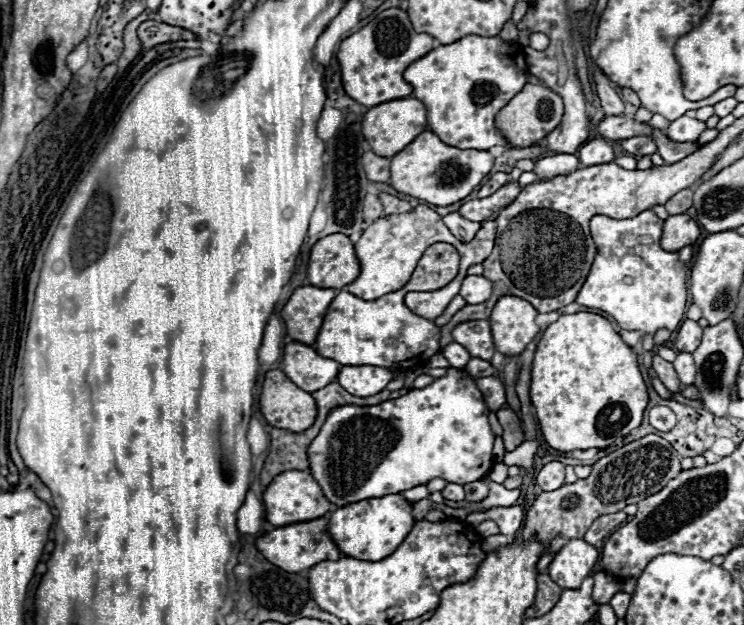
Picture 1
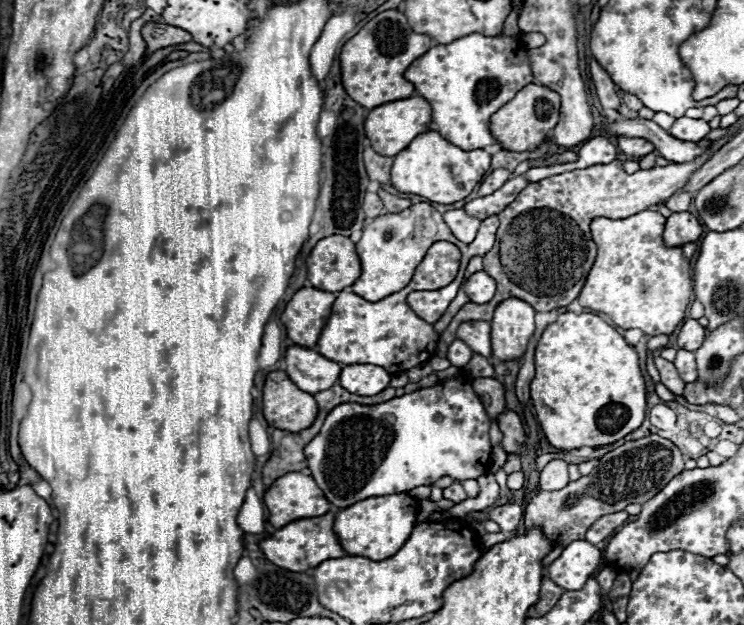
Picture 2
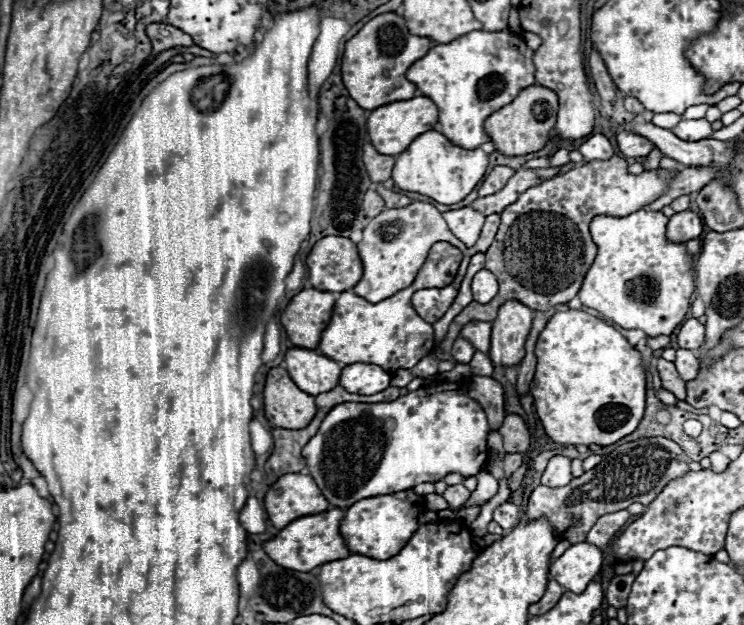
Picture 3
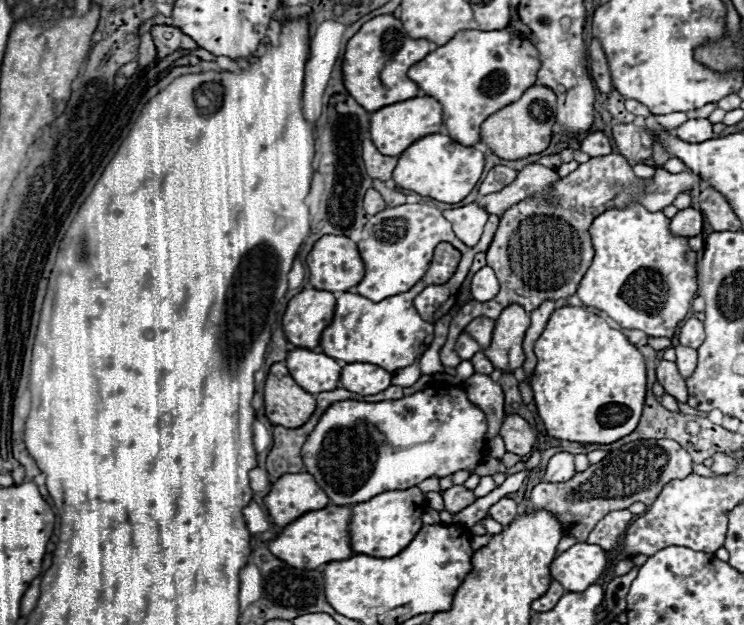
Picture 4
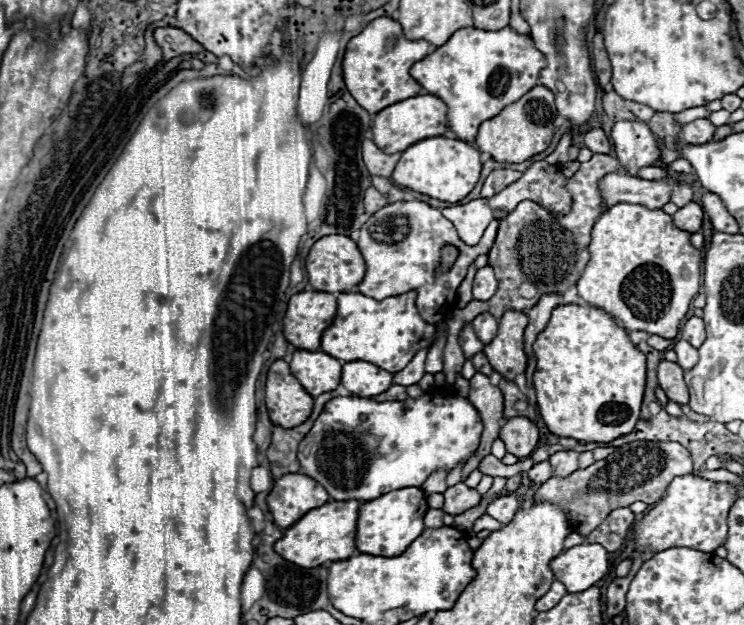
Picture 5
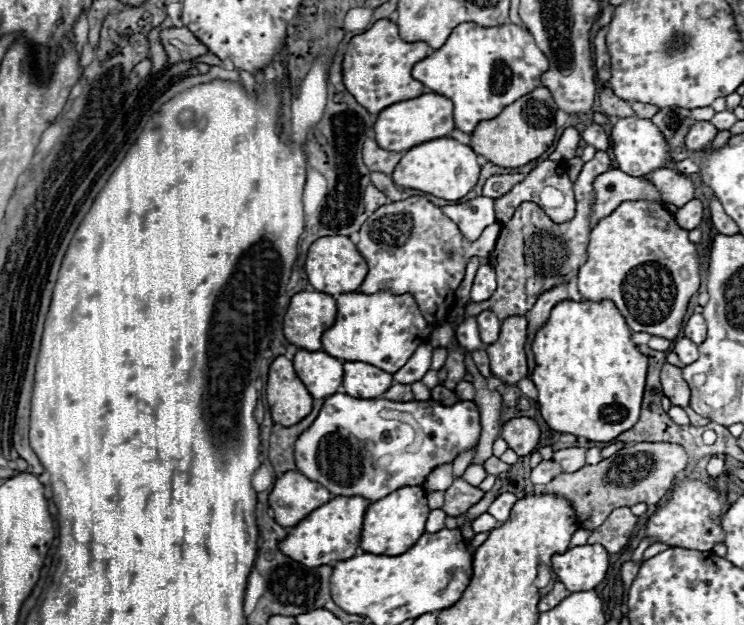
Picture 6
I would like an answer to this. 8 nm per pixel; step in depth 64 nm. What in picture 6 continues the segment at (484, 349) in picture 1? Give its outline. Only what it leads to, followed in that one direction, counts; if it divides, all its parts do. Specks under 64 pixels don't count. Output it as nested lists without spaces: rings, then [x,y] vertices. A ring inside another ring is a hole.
[[[484,310],[482,314],[476,316],[476,322],[478,322],[478,328],[480,328],[482,342],[492,344],[500,334],[500,320],[496,318],[496,314],[490,312],[490,310]]]

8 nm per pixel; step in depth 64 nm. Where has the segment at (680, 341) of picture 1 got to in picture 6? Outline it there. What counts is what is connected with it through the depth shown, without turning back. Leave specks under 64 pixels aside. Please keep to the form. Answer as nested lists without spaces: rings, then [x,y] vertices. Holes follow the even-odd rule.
[[[692,314],[684,324],[684,336],[690,338],[694,344],[702,344],[706,338],[706,322],[702,314]]]

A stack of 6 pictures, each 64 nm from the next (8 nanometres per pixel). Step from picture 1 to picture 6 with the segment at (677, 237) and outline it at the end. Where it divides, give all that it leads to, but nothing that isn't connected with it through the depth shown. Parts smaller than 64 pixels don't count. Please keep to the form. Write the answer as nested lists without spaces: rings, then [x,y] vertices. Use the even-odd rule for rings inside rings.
[[[694,198],[688,204],[684,204],[682,208],[678,208],[678,212],[674,214],[678,226],[682,226],[684,230],[694,230],[700,226],[702,218],[704,218],[704,204],[702,200]]]

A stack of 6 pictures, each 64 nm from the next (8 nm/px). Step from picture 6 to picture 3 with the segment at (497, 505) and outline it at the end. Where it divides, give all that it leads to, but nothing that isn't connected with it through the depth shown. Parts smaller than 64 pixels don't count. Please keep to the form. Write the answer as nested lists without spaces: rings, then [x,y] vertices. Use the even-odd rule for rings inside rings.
[[[504,502],[494,510],[494,522],[498,522],[504,528],[504,532],[510,532],[520,522],[520,506]]]

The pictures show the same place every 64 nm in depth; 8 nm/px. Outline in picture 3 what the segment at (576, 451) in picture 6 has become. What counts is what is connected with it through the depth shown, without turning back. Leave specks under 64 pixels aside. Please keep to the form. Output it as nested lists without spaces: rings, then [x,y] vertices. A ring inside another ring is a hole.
[[[554,456],[541,477],[541,484],[548,486],[548,488],[562,488],[572,480],[570,474],[570,458],[564,456]]]

